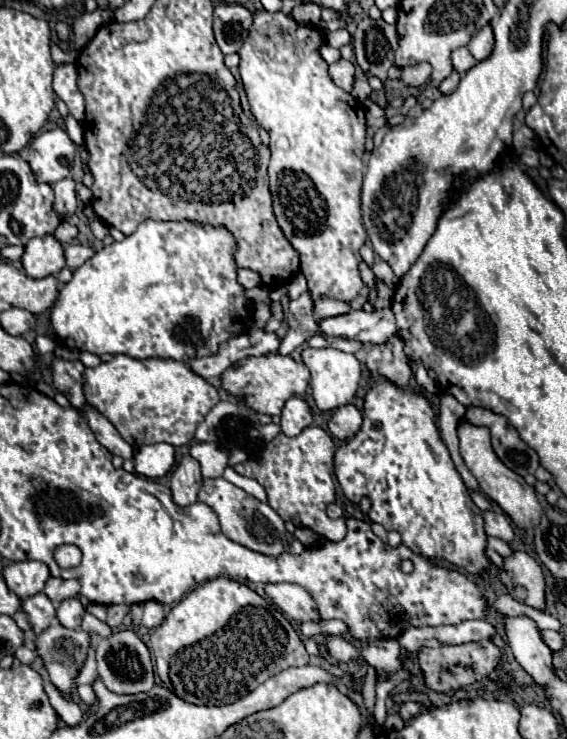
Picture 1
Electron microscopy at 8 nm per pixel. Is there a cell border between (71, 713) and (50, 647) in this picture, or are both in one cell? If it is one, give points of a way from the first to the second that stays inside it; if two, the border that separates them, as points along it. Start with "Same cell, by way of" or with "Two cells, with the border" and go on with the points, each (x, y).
Two cells, with the border (37, 654), (42, 656), (42, 661), (45, 663), (46, 669), (50, 674), (51, 682), (53, 682), (53, 684), (64, 695), (73, 696)

